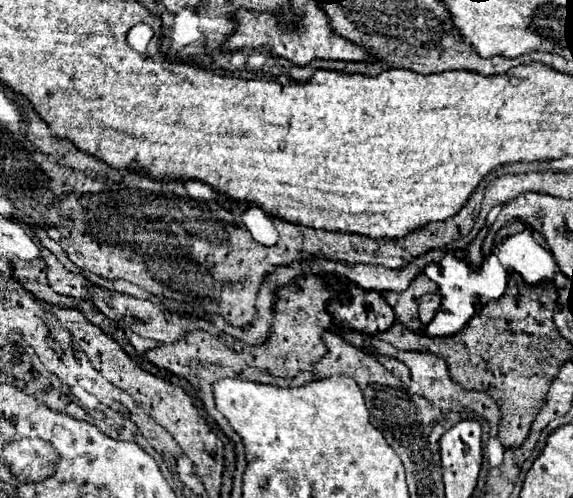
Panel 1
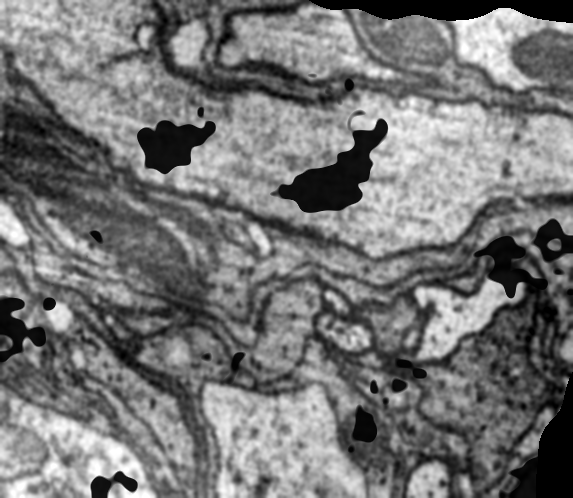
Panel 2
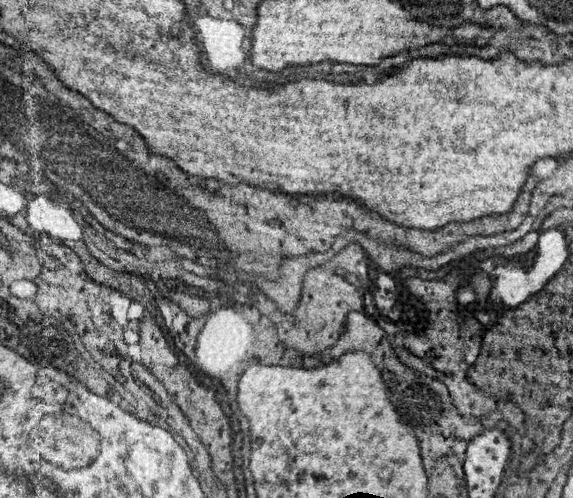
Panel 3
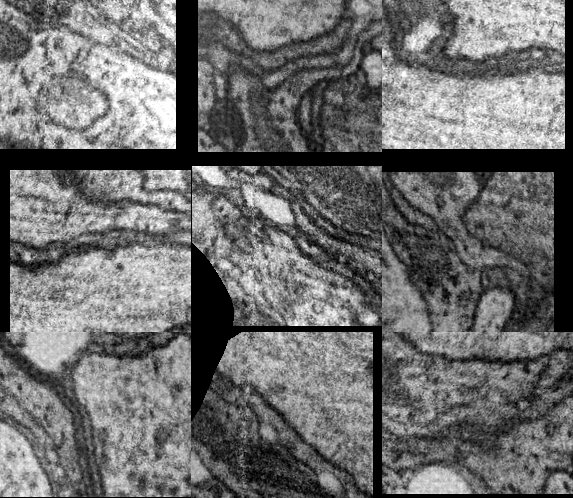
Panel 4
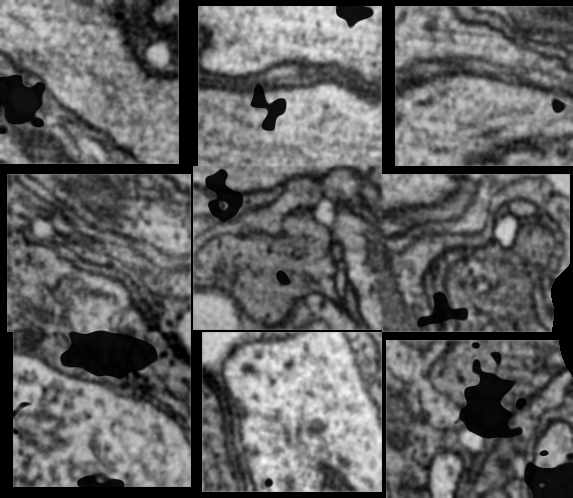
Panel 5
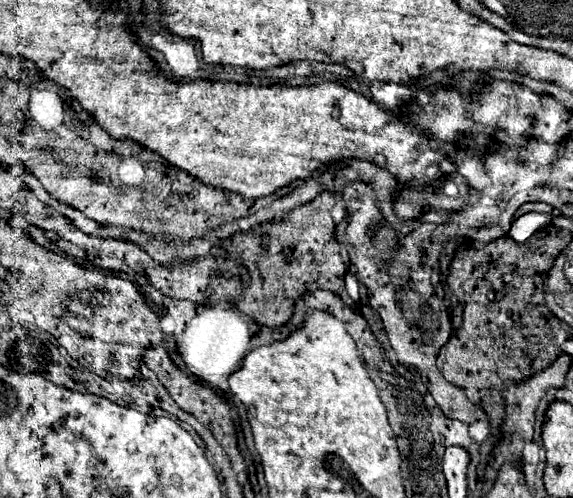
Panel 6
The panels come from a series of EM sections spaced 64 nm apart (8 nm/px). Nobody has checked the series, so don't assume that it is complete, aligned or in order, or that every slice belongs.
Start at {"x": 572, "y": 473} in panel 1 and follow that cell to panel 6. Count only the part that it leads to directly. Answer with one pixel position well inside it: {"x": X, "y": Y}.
{"x": 568, "y": 472}

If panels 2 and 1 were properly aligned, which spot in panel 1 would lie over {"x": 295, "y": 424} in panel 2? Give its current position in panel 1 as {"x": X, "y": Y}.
{"x": 321, "y": 411}

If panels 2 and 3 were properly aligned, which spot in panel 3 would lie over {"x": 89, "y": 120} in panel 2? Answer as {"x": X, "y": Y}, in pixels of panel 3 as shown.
{"x": 125, "y": 107}

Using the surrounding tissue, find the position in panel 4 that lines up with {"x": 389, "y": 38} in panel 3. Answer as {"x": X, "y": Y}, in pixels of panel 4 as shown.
{"x": 42, "y": 221}

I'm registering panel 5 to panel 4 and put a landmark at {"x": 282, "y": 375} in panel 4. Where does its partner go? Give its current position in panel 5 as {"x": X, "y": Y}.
{"x": 31, "y": 38}

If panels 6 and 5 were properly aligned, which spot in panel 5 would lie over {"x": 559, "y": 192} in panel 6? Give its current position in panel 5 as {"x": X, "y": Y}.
{"x": 538, "y": 187}

